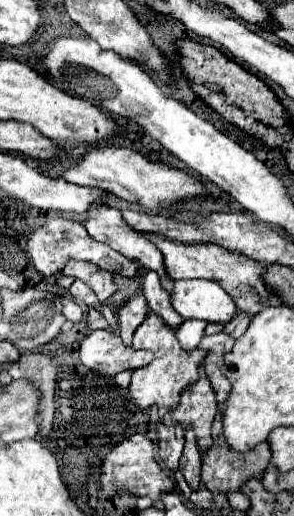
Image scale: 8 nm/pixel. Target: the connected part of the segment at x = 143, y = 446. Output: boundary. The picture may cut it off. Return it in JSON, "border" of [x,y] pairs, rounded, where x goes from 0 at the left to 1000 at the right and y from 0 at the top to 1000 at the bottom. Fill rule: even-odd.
{"border":[[[463,841],[429,849],[429,857],[408,857],[354,891],[347,899],[347,950],[361,961],[388,961],[401,950],[429,950],[463,961],[503,961],[517,969],[544,969],[558,953],[585,953],[592,930],[578,919],[558,915],[544,895],[531,891],[531,860],[497,849],[490,841]]]}

